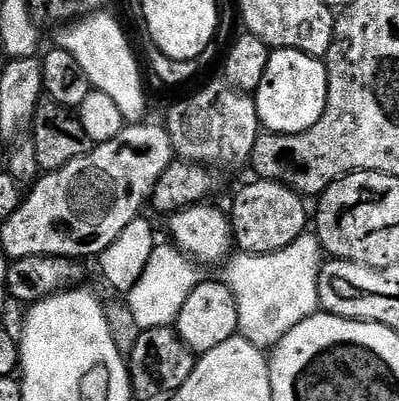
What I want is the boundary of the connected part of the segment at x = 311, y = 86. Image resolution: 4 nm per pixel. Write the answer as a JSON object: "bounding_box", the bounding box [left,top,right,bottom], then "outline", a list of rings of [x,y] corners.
{"bounding_box":[255,50,331,134],"outline":[[[279,50],[272,55],[269,72],[264,82],[261,83],[261,89],[256,91],[255,101],[257,103],[257,114],[261,117],[261,125],[270,134],[307,134],[310,130],[321,125],[326,117],[327,111],[331,106],[331,81],[329,82],[329,70],[325,67],[326,63],[319,58],[312,58],[309,54],[304,54],[298,50]]]}

